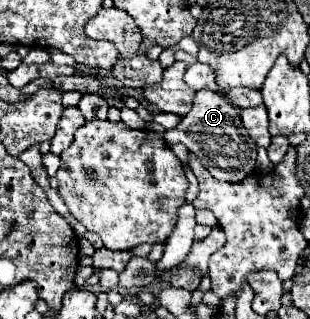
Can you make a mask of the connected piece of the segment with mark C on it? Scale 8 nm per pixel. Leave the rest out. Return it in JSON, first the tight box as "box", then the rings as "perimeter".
{"box":[165,88,257,182],"perimeter":[[[203,88],[197,92],[193,100],[191,112],[173,128],[165,132],[165,140],[169,144],[183,142],[199,160],[205,162],[205,168],[223,182],[239,182],[249,172],[255,170],[257,160],[257,146],[253,144],[251,136],[247,134],[239,110],[225,98],[221,92]]]}

